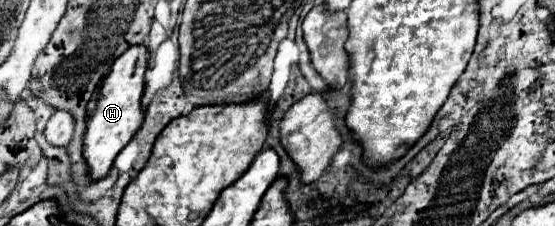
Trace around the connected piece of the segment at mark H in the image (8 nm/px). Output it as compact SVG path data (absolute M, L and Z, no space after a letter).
M143 45L129 47L117 61L111 65L109 75L93 93L87 107L87 131L83 137L83 157L89 167L89 177L93 181L103 179L119 155L119 151L133 139L137 129L143 123L141 97L145 89L145 69L147 69L147 49Z

